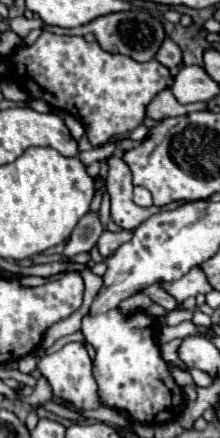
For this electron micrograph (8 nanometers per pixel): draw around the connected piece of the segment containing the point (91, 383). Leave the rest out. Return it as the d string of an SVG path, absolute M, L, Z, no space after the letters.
M67 343L59 351L41 357L37 361L37 369L47 379L47 383L51 385L53 395L63 397L77 411L89 411L89 409L103 407L101 395L97 391L97 381L93 379L93 361L91 361L83 343Z

